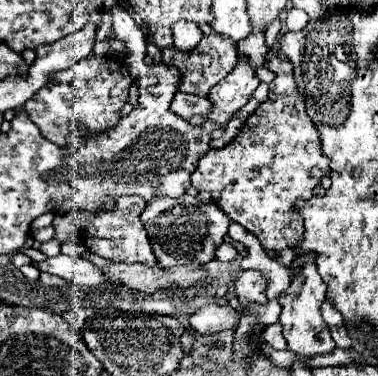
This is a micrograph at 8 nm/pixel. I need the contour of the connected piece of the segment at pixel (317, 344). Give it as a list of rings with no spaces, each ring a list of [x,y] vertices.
[[[306,263],[292,273],[292,281],[286,291],[280,293],[278,303],[282,305],[280,323],[284,327],[284,337],[288,341],[288,349],[294,351],[298,357],[312,357],[312,355],[324,355],[334,351],[336,343],[330,337],[330,329],[326,321],[320,315],[320,305],[326,295],[326,285],[320,281],[320,275],[316,273],[314,263]]]

